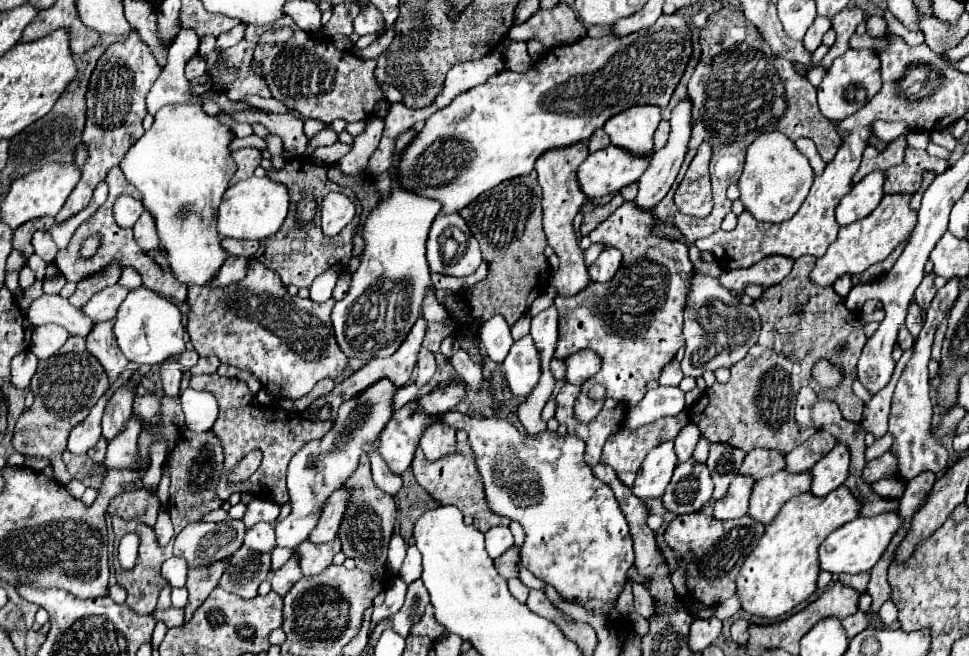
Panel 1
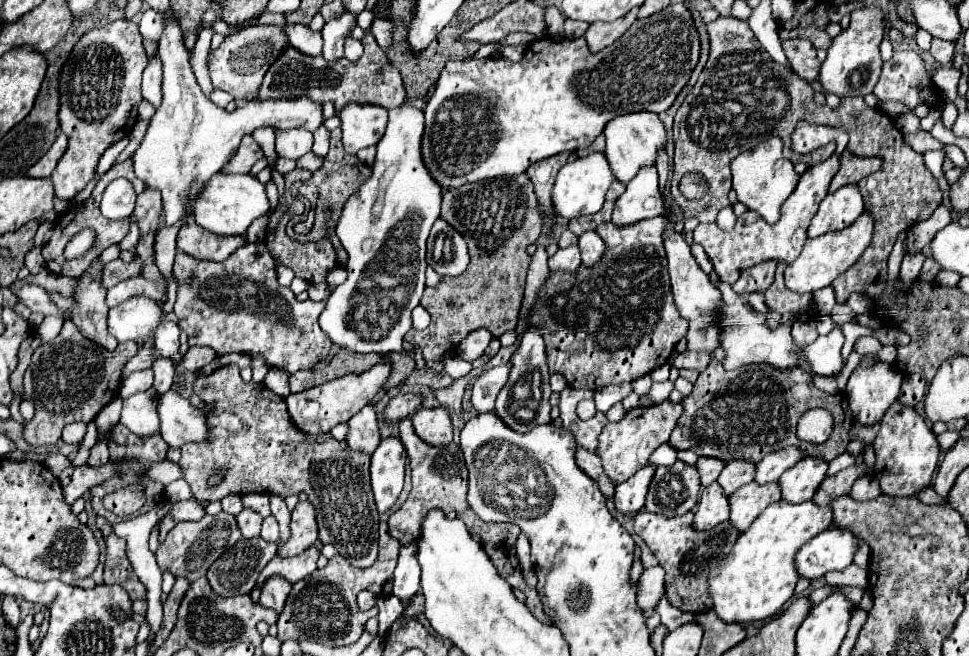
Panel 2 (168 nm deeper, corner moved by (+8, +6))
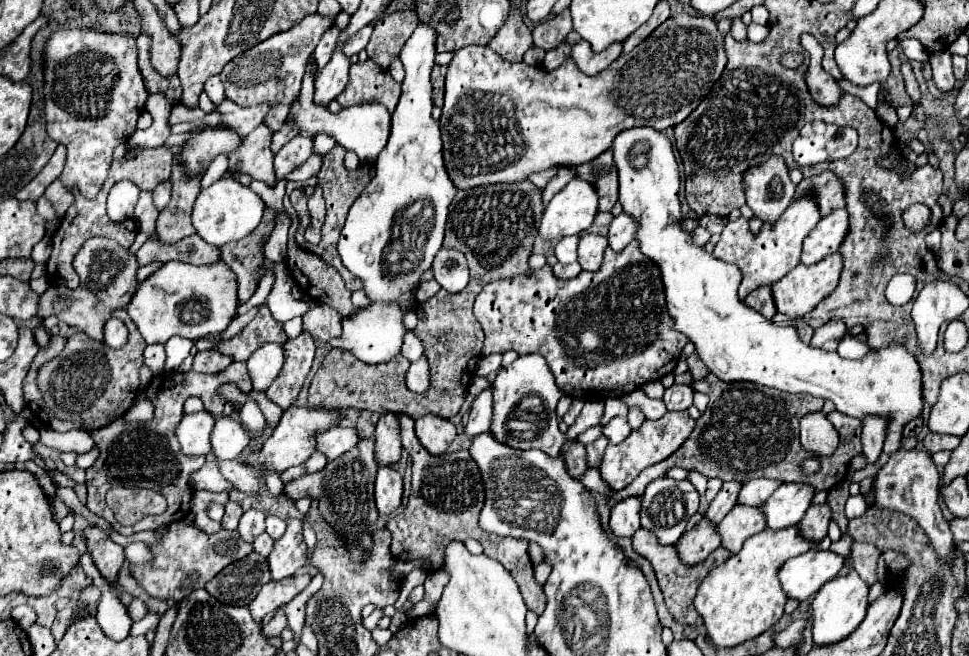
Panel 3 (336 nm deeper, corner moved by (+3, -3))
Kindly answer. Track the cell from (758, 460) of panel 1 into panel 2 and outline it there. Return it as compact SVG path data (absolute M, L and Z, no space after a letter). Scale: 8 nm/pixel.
M742 460L730 462L724 466L724 470L718 476L718 484L722 486L724 496L730 496L734 490L738 490L744 484L750 484L754 478L754 464L746 464Z

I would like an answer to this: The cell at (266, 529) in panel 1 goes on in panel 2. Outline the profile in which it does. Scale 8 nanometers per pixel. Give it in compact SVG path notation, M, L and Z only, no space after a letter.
M244 508L238 516L236 516L238 528L242 532L244 538L254 538L260 536L260 524L262 524L262 516L250 508Z

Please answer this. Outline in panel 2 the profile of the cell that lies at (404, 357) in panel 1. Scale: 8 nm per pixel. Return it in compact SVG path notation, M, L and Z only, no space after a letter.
M382 362L382 364L376 364L372 370L368 370L364 374L358 374L358 376L348 376L346 374L346 376L330 380L330 382L318 386L318 388L310 388L308 392L290 394L286 398L290 420L304 434L310 434L310 436L324 434L324 432L332 430L336 424L348 422L350 416L360 412L376 396L376 392L382 390L382 384L388 380L388 376L390 376L390 364Z

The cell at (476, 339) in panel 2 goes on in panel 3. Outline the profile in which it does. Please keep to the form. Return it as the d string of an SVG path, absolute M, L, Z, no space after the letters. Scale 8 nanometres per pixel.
M631 241L619 253L607 247L603 265L593 275L577 275L575 279L563 281L553 275L551 265L545 265L539 271L533 271L529 277L517 275L513 279L493 281L477 295L473 313L485 331L481 355L505 353L509 349L517 351L519 355L545 355L557 387L565 395L583 401L605 401L607 397L621 397L649 381L665 377L675 369L681 349L689 343L687 335L673 331L671 317L667 317L659 267L649 257L639 253L639 241Z

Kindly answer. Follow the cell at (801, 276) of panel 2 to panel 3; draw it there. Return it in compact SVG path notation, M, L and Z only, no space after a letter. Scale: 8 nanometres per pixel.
M831 253L815 265L799 263L793 271L789 271L783 279L779 279L773 285L773 297L775 297L777 311L791 317L791 319L807 315L819 301L823 301L823 297L827 297L835 291L835 285L839 283L841 269L843 269L843 257L839 253Z

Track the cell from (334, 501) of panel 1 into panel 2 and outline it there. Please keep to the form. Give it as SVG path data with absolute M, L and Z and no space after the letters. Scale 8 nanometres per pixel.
M298 502L292 510L290 520L290 538L278 546L280 558L298 556L306 548L310 548L318 540L318 528L314 520L314 508L310 508L310 502Z

